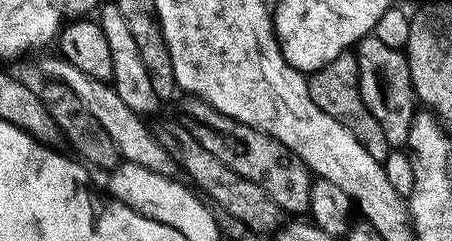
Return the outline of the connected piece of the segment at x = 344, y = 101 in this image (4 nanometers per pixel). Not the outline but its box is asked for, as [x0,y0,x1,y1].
[308,52,390,162]

